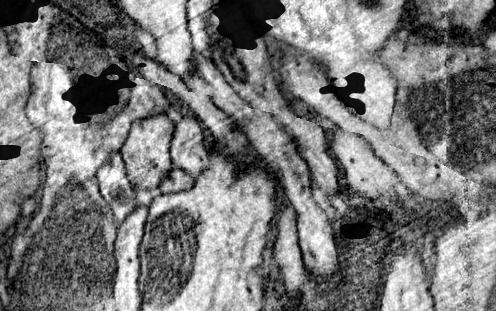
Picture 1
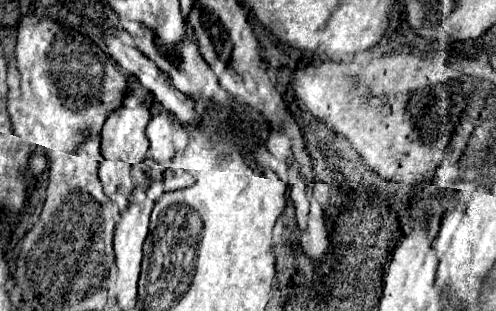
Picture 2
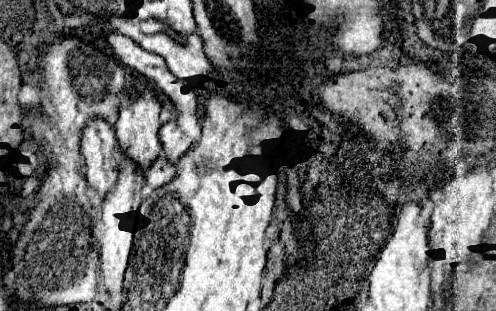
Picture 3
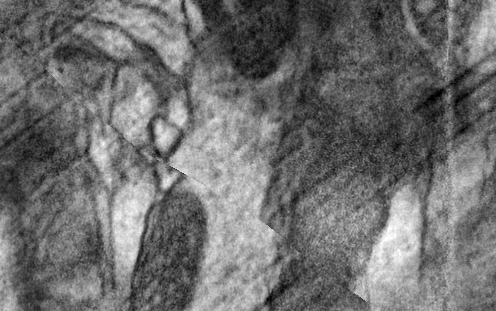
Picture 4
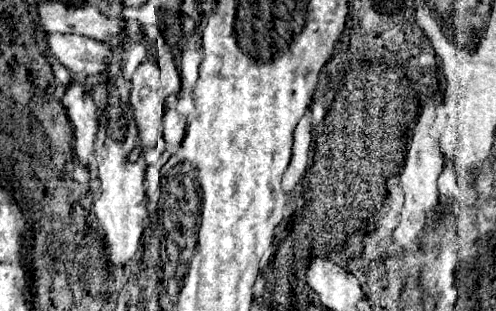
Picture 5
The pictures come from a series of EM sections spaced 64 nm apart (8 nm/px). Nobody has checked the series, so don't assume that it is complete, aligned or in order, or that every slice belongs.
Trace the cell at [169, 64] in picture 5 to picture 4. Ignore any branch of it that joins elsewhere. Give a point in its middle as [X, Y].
[135, 99]

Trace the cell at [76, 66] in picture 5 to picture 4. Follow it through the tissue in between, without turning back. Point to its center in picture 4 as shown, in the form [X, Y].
[110, 41]

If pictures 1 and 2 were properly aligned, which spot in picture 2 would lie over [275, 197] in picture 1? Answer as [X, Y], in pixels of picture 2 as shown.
[277, 195]

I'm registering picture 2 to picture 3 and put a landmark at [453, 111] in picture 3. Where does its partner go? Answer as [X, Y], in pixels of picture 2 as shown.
[440, 109]

